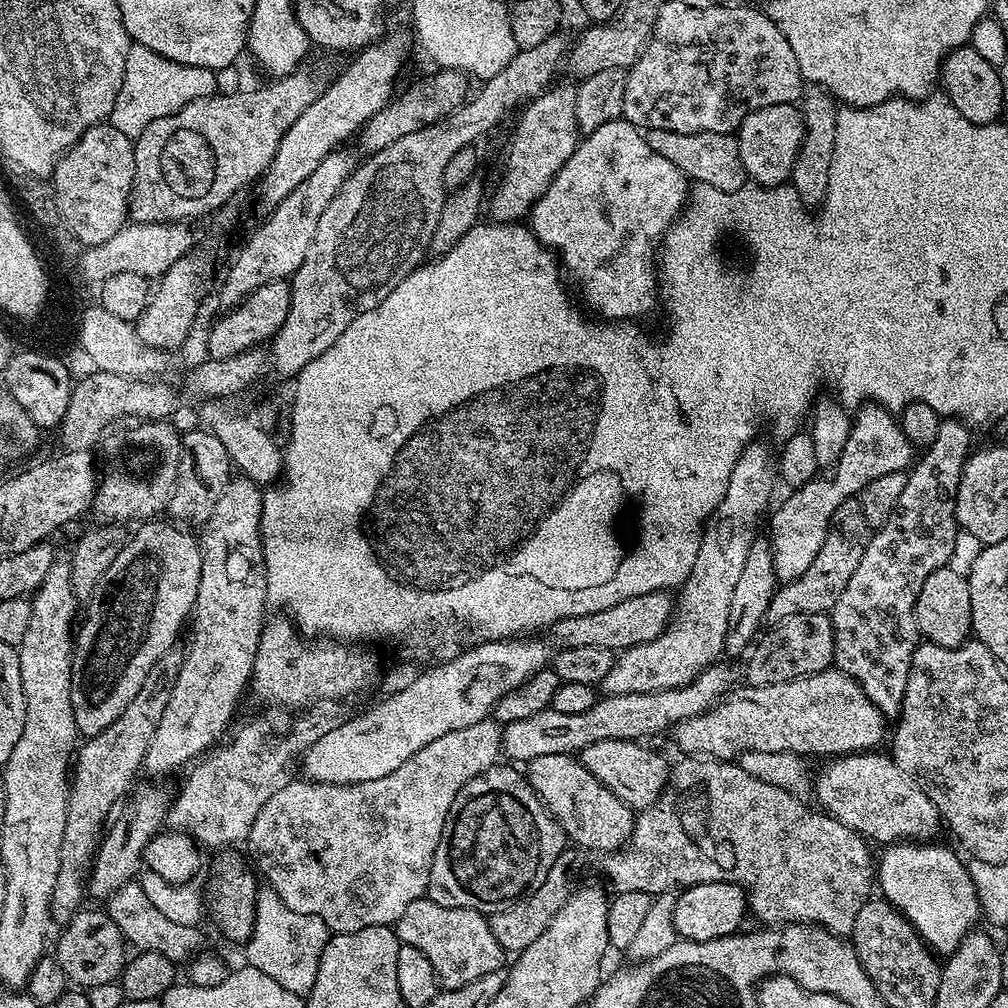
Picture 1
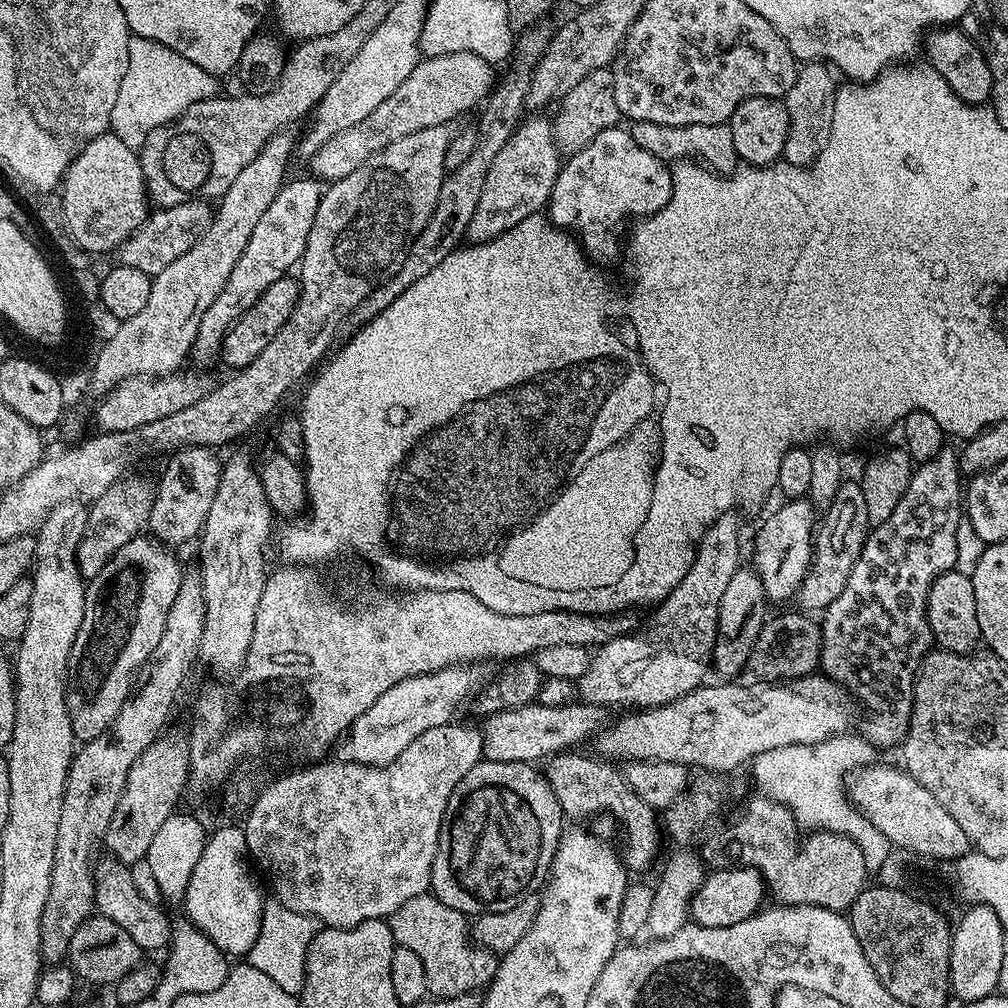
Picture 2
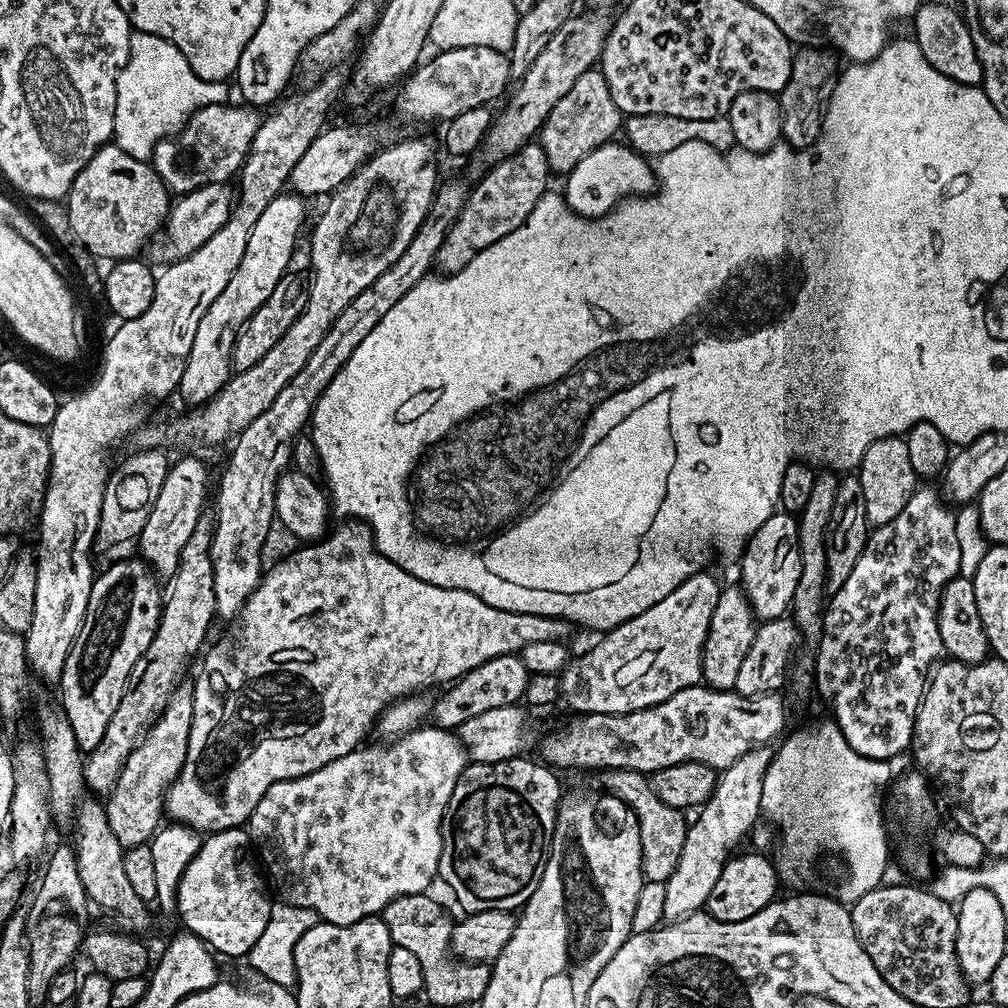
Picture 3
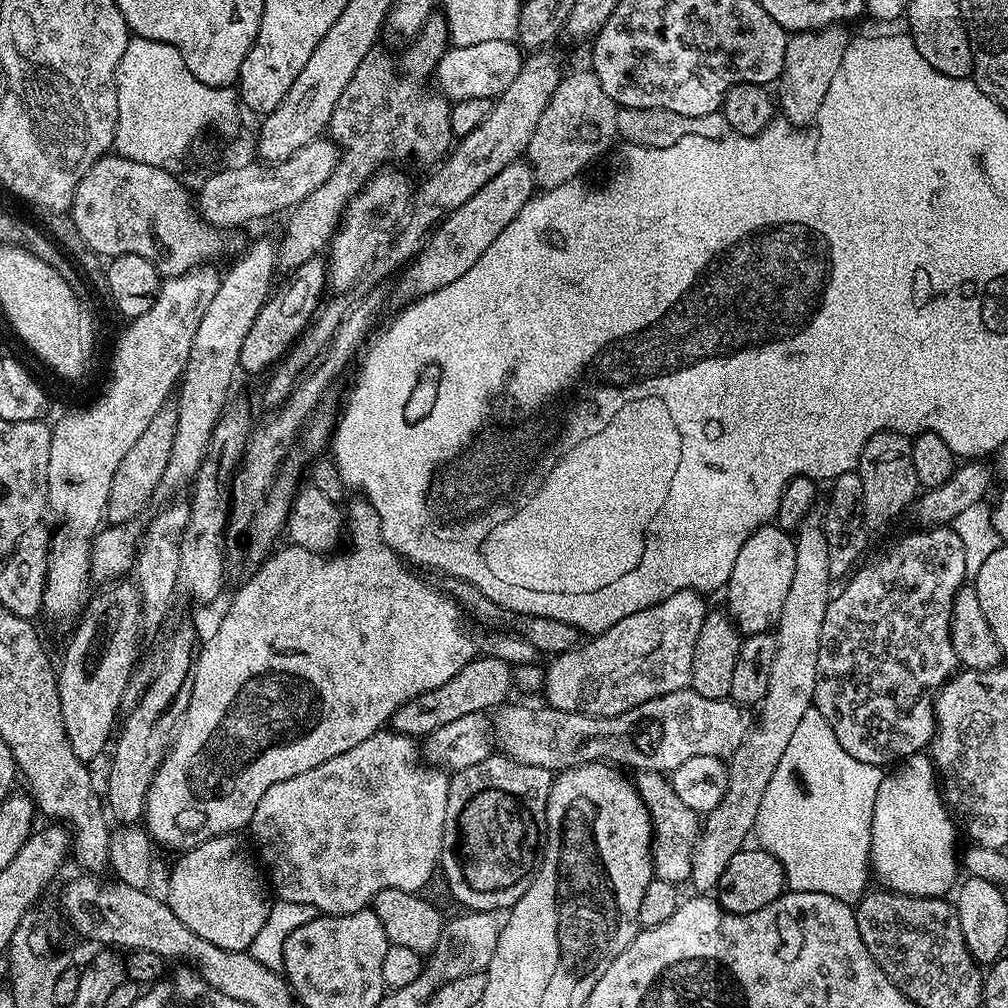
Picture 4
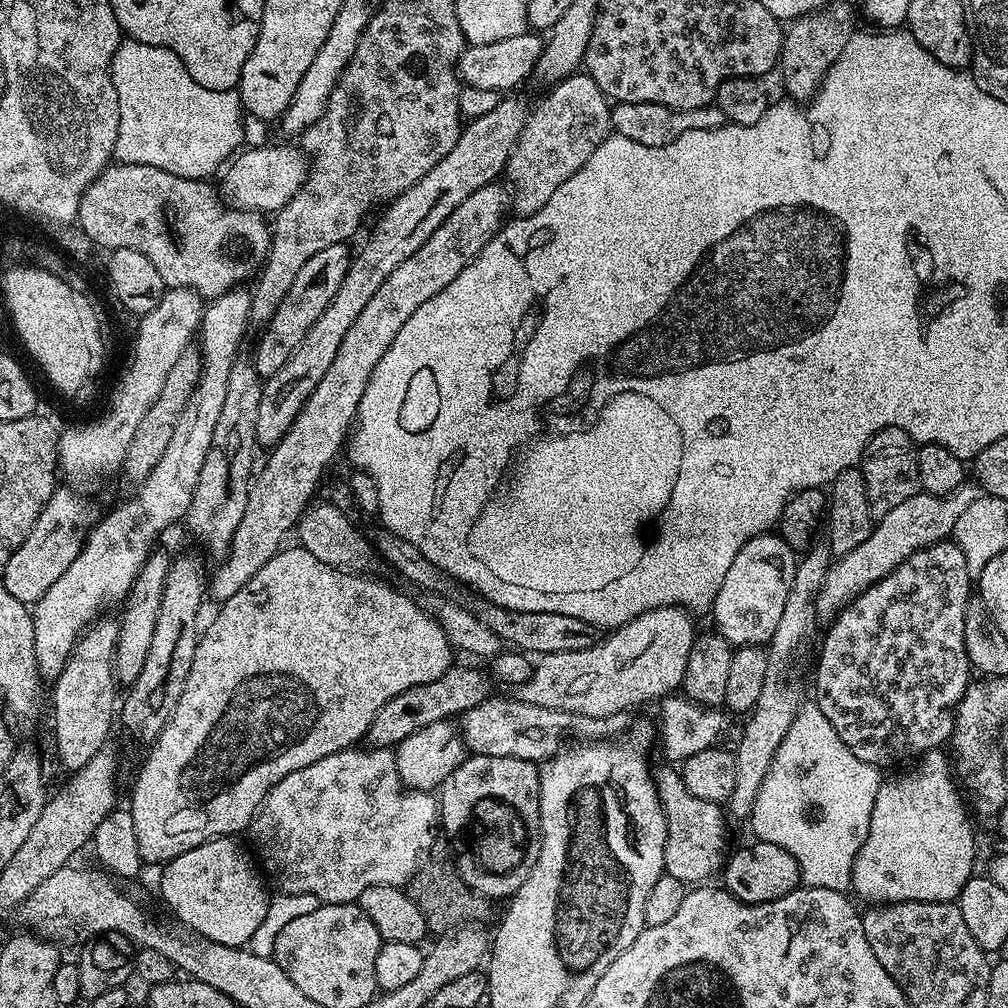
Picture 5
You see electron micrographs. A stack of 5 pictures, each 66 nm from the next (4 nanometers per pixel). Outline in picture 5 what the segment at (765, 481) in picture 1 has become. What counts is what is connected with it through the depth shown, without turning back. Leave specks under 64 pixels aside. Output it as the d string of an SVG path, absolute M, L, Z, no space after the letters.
M655 608L650 612L638 614L620 628L611 629L608 636L594 646L566 654L540 656L535 661L527 682L519 685L518 699L534 706L546 706L550 710L573 712L590 718L616 718L627 708L636 708L643 700L659 701L675 693L684 683L686 662L690 658L690 646L696 640L697 629L692 629L693 617L685 609Z

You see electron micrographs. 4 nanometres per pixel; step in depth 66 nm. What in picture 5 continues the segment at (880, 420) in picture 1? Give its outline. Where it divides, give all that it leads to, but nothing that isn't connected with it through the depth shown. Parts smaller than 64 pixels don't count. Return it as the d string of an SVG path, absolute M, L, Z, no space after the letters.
M765 534L750 538L742 550L738 550L730 565L722 590L714 598L710 617L715 631L733 646L764 646L778 630L778 618L782 618L782 606L786 606L786 594L790 594L790 582L794 582L797 553L792 551L778 534Z

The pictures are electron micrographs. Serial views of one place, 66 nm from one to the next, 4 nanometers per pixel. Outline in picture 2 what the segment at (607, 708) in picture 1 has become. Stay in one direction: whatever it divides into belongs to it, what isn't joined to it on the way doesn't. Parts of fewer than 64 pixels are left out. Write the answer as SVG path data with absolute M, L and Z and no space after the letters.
M533 702L521 708L511 708L505 712L496 712L483 721L482 731L484 734L484 754L483 759L494 762L522 762L532 764L551 758L565 750L575 749L576 744L580 744L584 739L595 737L597 732L604 731L609 723L609 709L601 704L585 704L583 702L573 702L565 708L555 708L554 706L542 706L539 702Z

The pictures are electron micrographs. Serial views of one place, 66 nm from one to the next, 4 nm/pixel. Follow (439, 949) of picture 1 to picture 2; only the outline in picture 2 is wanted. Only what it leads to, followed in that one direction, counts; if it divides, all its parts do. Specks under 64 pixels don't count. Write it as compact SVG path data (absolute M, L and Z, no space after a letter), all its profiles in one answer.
M425 894L402 902L394 914L387 917L388 925L399 947L414 950L426 969L428 996L454 998L458 994L487 989L496 977L501 957L476 943L470 935L470 920L454 906L446 906L436 896Z

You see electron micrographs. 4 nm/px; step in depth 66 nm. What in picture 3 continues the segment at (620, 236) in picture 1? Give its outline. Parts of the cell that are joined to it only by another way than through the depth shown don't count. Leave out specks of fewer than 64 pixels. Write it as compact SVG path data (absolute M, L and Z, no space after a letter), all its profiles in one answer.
M609 142L590 150L574 170L567 173L568 180L562 187L567 204L579 216L604 216L611 212L621 200L630 196L649 195L657 187L653 165L640 153L628 147L627 143Z

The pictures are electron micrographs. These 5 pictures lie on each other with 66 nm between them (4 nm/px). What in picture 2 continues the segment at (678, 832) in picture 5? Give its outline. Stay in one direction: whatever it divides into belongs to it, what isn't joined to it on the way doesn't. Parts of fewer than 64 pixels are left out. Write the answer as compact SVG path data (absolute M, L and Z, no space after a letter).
M565 750L547 761L546 777L554 798L558 798L558 806L572 822L584 822L580 820L596 816L599 812L609 812L628 835L626 860L631 871L636 873L650 867L660 852L660 836L662 840L662 824L657 809L646 806L646 802L642 802L642 798L638 798L638 794L634 794L631 786L624 781L623 775L612 769L615 767L611 763L600 758L591 760L578 753L576 750Z

